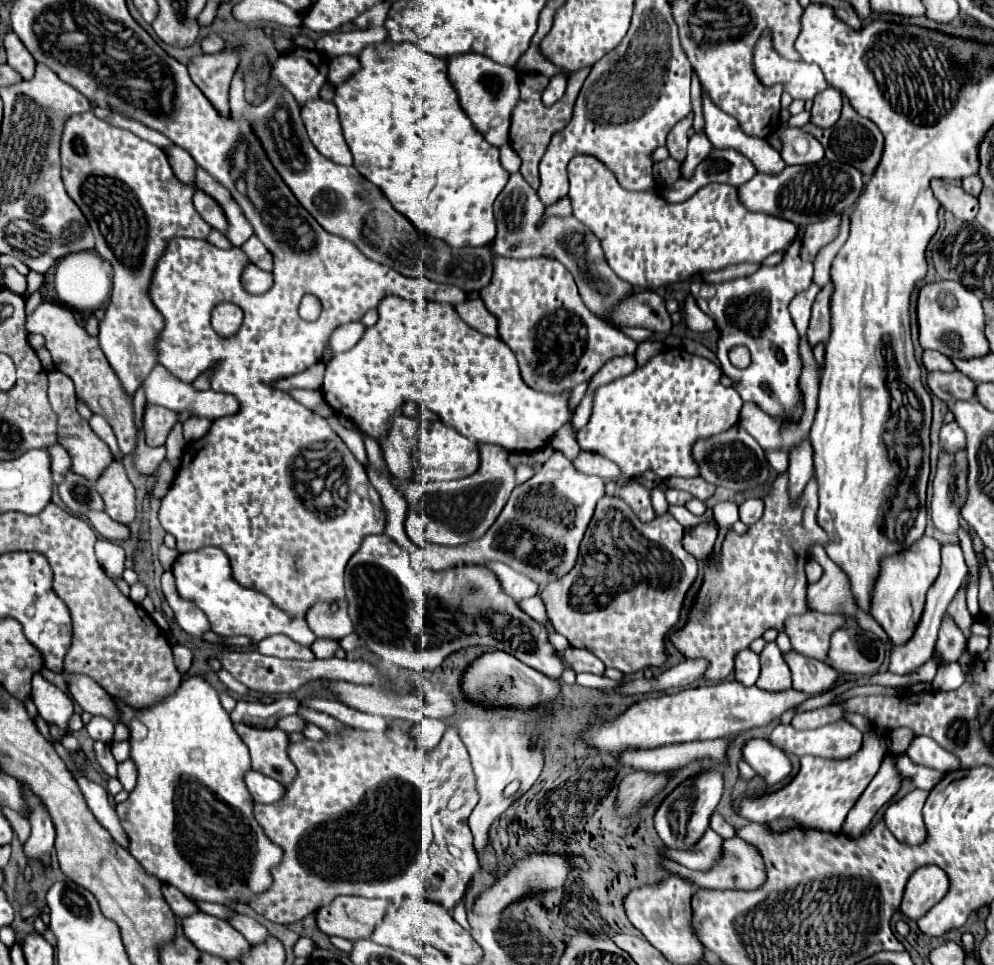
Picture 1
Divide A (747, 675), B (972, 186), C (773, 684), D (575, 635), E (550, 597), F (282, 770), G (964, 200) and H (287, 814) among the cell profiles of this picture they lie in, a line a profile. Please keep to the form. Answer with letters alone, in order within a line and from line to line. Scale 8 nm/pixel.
A
B
C
D E
F
G
H

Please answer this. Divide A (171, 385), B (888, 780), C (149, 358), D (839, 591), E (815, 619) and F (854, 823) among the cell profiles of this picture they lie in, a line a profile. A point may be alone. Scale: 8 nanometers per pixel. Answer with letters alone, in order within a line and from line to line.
A
B F
C
D
E

